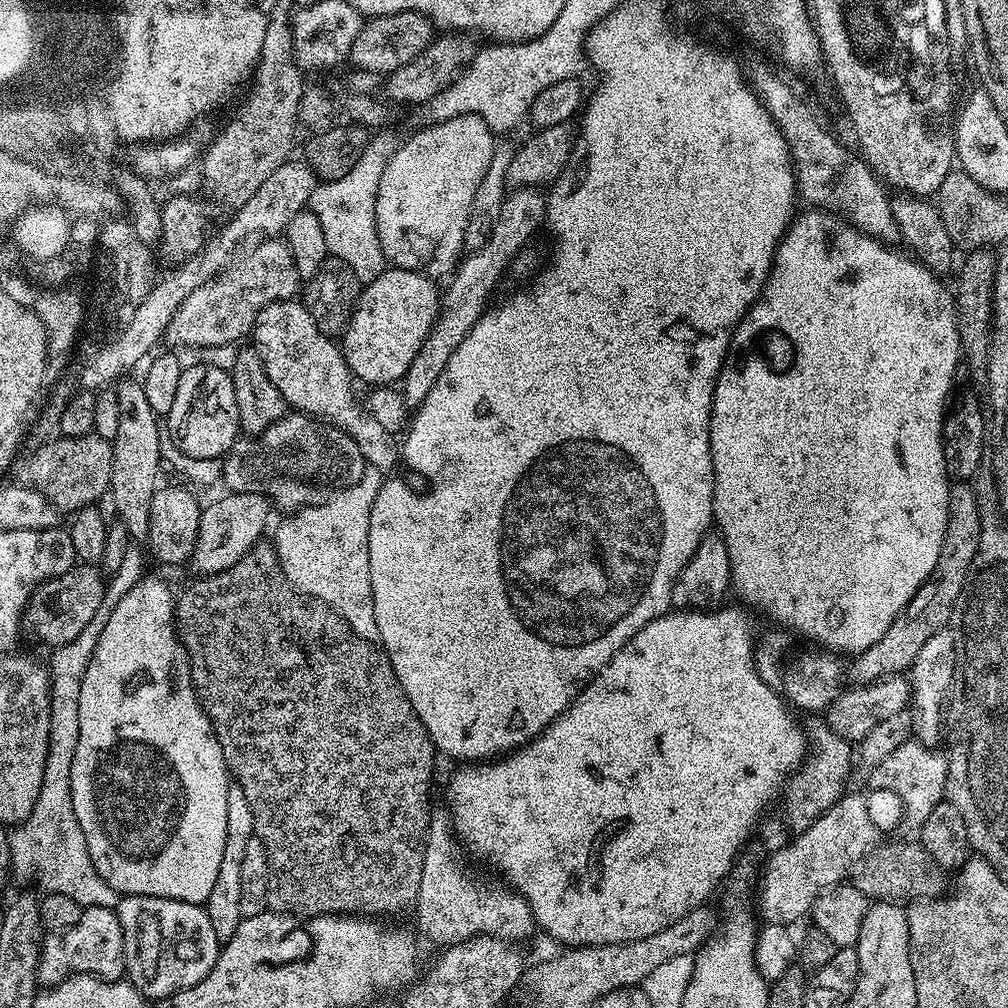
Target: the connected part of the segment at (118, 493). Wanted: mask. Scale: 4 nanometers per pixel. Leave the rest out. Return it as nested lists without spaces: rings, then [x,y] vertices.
[[[132,378],[125,379],[123,383],[115,389],[119,406],[122,409],[120,425],[116,439],[112,441],[112,453],[114,454],[114,466],[112,467],[112,487],[110,489],[111,499],[116,499],[116,504],[120,507],[123,521],[128,525],[129,537],[147,537],[150,530],[150,502],[154,502],[160,480],[160,460],[162,464],[162,450],[160,454],[160,428],[162,432],[162,420],[151,408],[150,398],[144,389],[143,383],[132,381]]]

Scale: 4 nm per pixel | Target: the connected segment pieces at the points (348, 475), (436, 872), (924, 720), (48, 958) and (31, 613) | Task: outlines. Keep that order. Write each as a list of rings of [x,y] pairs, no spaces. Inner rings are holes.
[[[289,411],[282,417],[278,422],[274,422],[266,431],[253,435],[251,438],[240,438],[237,439],[236,443],[233,444],[232,449],[228,452],[228,455],[223,457],[223,483],[228,483],[227,486],[231,491],[234,492],[257,492],[263,496],[268,497],[269,501],[273,505],[276,504],[280,508],[288,508],[284,510],[299,510],[302,508],[309,508],[312,504],[320,504],[324,500],[328,499],[329,496],[333,496],[336,492],[341,492],[344,487],[348,484],[353,484],[355,480],[359,480],[361,472],[366,467],[366,461],[360,456],[359,450],[356,448],[356,444],[352,441],[351,437],[347,433],[341,431],[335,426],[329,426],[322,419],[316,419],[314,416],[310,416],[303,411]]]
[[[431,813],[428,838],[424,847],[422,886],[414,905],[419,931],[439,946],[460,944],[472,936],[496,936],[499,940],[521,942],[537,931],[530,906],[515,888],[492,880],[475,880],[464,865],[464,852],[460,849],[457,833],[449,813]]]
[[[944,627],[923,644],[918,658],[914,658],[910,669],[910,683],[912,685],[912,699],[910,711],[912,713],[912,730],[915,739],[921,744],[929,746],[939,745],[945,735],[945,720],[947,718],[948,703],[951,700],[951,688],[954,686],[954,634],[951,627]]]
[[[85,907],[78,922],[64,932],[45,935],[38,962],[39,983],[60,984],[67,976],[90,974],[103,980],[119,980],[125,975],[124,931],[115,907]]]
[[[81,563],[70,571],[46,580],[36,588],[24,610],[23,625],[40,640],[52,645],[67,647],[82,632],[94,617],[106,587],[105,577],[100,577],[101,569],[91,564]]]

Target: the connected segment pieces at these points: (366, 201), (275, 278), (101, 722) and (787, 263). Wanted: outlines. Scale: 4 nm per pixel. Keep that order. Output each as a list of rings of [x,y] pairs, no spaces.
[[[381,131],[381,136],[373,135],[369,139],[364,151],[349,163],[346,174],[337,180],[317,183],[310,201],[310,211],[318,218],[318,222],[322,222],[329,253],[352,267],[362,282],[378,278],[386,267],[386,257],[376,229],[378,182],[394,151],[392,136],[386,131]]]
[[[264,238],[255,246],[253,252],[246,253],[241,260],[233,259],[212,281],[199,286],[182,302],[168,326],[168,340],[189,344],[192,348],[220,348],[223,344],[232,344],[253,331],[261,309],[276,300],[291,300],[301,291],[302,277],[287,239]]]
[[[145,574],[137,585],[129,593],[126,593],[116,606],[113,613],[110,614],[109,621],[106,622],[106,628],[102,631],[102,636],[98,639],[98,644],[94,649],[93,657],[90,658],[90,664],[86,669],[85,677],[82,678],[82,690],[79,695],[78,705],[78,744],[74,750],[74,766],[70,766],[70,809],[76,813],[78,822],[81,824],[81,836],[85,840],[85,846],[89,850],[89,856],[92,859],[94,867],[100,878],[115,889],[121,896],[153,896],[154,898],[170,898],[171,900],[181,900],[191,904],[203,905],[210,898],[210,890],[214,890],[214,882],[218,879],[218,866],[222,866],[222,846],[226,846],[226,794],[230,783],[230,773],[228,764],[224,761],[222,746],[212,729],[212,723],[204,713],[204,708],[200,704],[200,699],[196,696],[196,687],[192,685],[192,663],[188,661],[188,651],[184,649],[184,644],[180,641],[180,635],[176,632],[176,602],[174,592],[168,589],[168,584],[164,580],[159,580],[156,576]]]
[[[823,210],[801,211],[793,219],[780,239],[780,245],[772,259],[772,269],[768,275],[768,281],[760,291],[760,296],[748,307],[748,313],[741,318],[738,326],[732,331],[732,341],[728,343],[728,357],[724,359],[722,370],[716,376],[716,385],[712,395],[712,417],[710,418],[710,454],[712,455],[712,469],[714,470],[714,498],[712,499],[712,518],[718,535],[726,542],[726,550],[730,554],[730,570],[732,571],[731,587],[737,592],[745,605],[753,604],[760,612],[765,612],[772,620],[777,620],[784,628],[793,628],[801,632],[808,640],[817,640],[821,649],[837,654],[859,654],[866,651],[878,638],[886,634],[890,622],[898,618],[900,611],[914,598],[925,580],[928,579],[930,570],[934,570],[934,562],[938,562],[938,550],[942,550],[942,538],[946,534],[946,522],[948,521],[948,490],[950,477],[944,461],[944,413],[949,403],[948,391],[952,388],[952,379],[956,376],[956,363],[961,363],[962,349],[960,335],[956,325],[956,301],[953,293],[944,289],[944,284],[937,273],[929,270],[919,260],[903,251],[895,252],[895,247],[889,246],[864,232],[857,230],[847,220],[837,216],[834,212]]]

